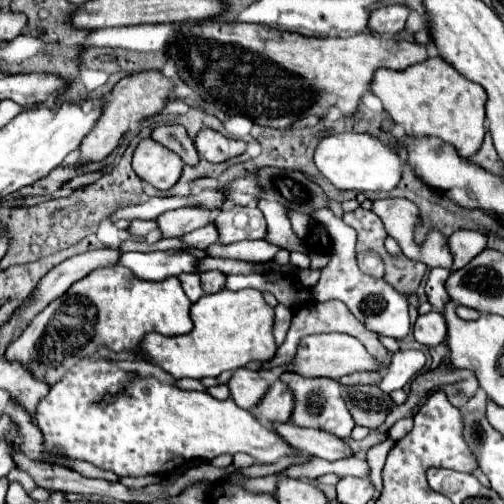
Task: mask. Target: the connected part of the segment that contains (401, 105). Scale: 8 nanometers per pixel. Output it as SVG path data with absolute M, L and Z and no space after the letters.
M440 56L412 64L404 70L378 70L372 80L372 92L382 100L390 118L404 124L408 136L436 136L452 144L462 158L470 158L480 150L486 134L486 92L480 84L466 80Z

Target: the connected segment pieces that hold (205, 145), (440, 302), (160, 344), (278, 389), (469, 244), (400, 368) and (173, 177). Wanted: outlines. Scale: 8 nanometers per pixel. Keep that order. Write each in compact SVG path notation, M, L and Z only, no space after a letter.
M212 128L200 130L194 144L196 144L198 154L206 158L208 162L226 162L228 158L242 154L248 146L242 140L232 140L232 138L222 136L218 130L212 130Z
M432 268L430 270L430 276L428 276L428 282L426 282L426 296L428 296L428 302L434 306L434 310L438 312L444 312L444 306L446 302L450 300L448 292L446 292L446 278L448 278L450 270L446 268Z
M220 290L216 294L204 294L192 306L194 330L180 336L148 334L142 342L146 356L152 364L160 366L176 380L180 378L216 378L224 370L236 370L250 362L270 360L276 352L274 342L274 308L266 304L258 290Z
M276 380L262 396L262 400L252 408L252 412L264 424L274 424L274 420L288 422L292 414L292 406L294 400L290 390L280 380Z
M456 230L450 236L450 240L448 240L452 256L454 256L452 270L466 266L476 254L480 254L486 248L486 240L488 240L488 236L484 232L478 232L478 230Z
M406 350L406 352L396 352L392 356L390 368L384 372L382 382L378 384L384 392L392 392L398 388L404 388L408 380L412 380L424 366L426 356L420 350Z
M152 138L140 140L132 158L134 172L158 190L168 190L176 184L182 172L182 158Z

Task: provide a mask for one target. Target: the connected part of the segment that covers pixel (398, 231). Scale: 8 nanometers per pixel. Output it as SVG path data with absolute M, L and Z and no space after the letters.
M382 198L374 200L372 212L376 212L388 234L398 240L398 244L404 248L414 242L414 224L418 222L418 206L406 198Z

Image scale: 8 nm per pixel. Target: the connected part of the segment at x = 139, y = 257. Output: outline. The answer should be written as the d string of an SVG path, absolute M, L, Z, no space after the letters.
M126 252L118 258L118 266L128 268L140 280L164 280L180 272L196 272L196 258L180 252Z

